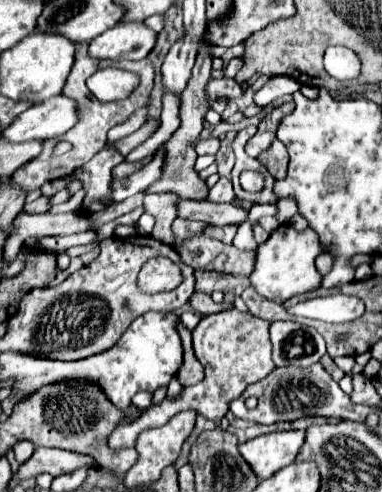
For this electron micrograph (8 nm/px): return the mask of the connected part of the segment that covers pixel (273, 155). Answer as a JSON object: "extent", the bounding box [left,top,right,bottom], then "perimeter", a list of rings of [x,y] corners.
{"extent":[259,145,287,179],"perimeter":[[[271,145],[271,147],[259,157],[259,161],[269,169],[269,173],[277,175],[277,179],[283,179],[283,175],[287,173],[287,155],[285,155],[285,151],[281,153],[279,147],[275,147],[275,145]]]}

